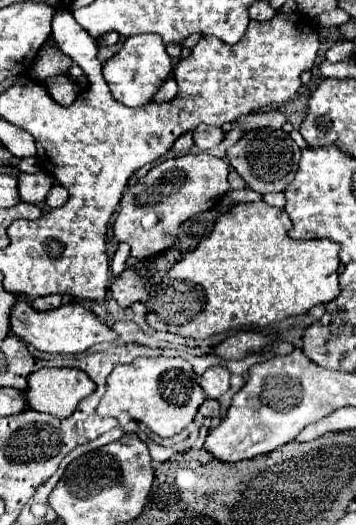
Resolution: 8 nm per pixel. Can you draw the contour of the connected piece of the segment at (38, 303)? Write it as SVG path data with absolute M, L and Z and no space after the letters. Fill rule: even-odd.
M46 295L46 297L38 297L34 299L32 307L36 311L50 311L50 309L56 309L62 305L62 297L60 295Z

